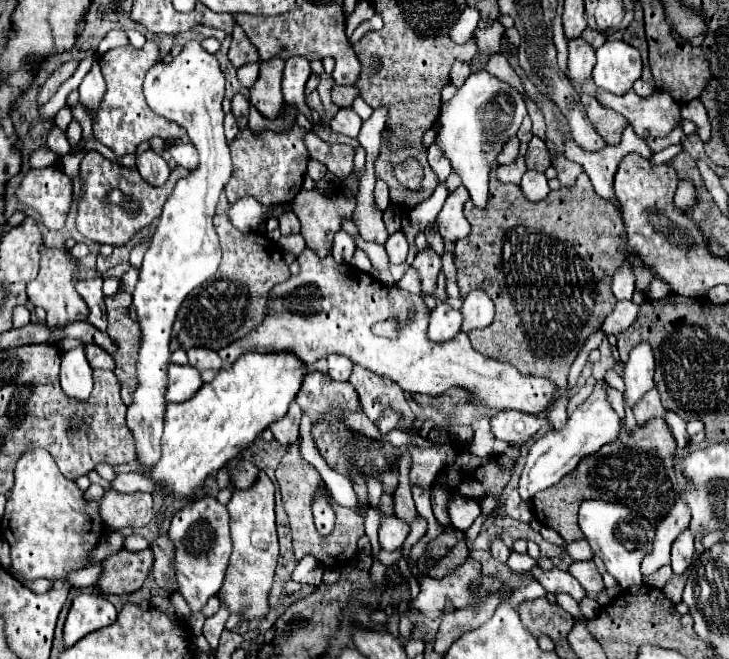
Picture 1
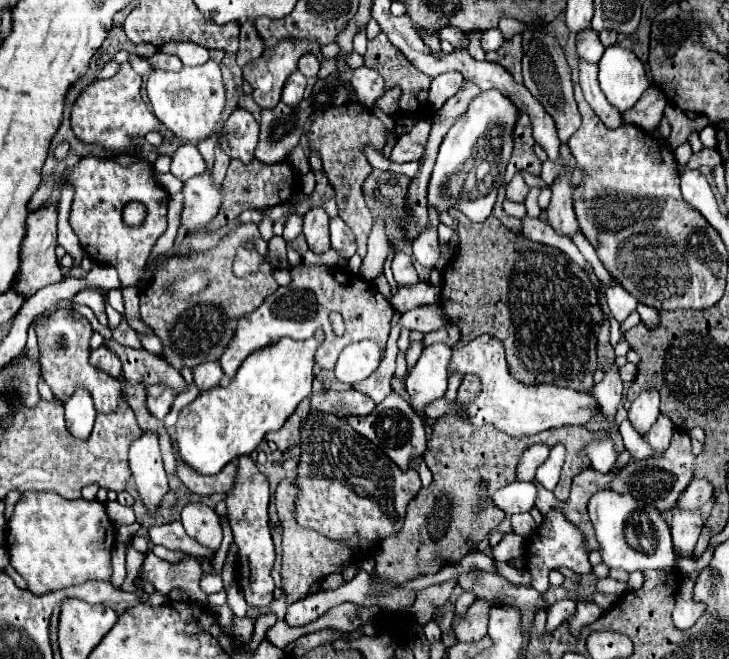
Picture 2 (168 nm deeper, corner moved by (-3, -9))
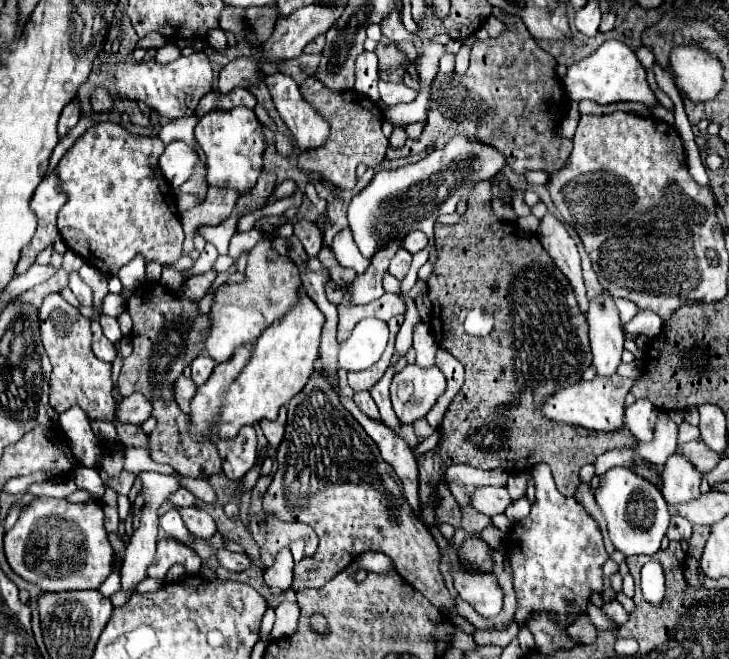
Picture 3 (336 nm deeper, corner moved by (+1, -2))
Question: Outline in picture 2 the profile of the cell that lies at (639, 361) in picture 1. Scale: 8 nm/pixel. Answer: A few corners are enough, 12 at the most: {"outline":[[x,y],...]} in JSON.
{"outline":[[642,392],[628,410],[632,426],[646,434],[660,416],[658,392]]}

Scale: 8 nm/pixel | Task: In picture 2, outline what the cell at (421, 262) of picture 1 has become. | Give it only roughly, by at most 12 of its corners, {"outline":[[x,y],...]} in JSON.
{"outline":[[430,212],[430,226],[412,242],[414,258],[434,266],[440,254],[434,228],[438,220]]}

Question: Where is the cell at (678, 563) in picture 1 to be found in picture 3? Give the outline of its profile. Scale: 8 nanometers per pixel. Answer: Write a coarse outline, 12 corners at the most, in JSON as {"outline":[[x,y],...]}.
{"outline":[[674,453],[660,475],[660,493],[678,505],[700,497],[700,473]]}

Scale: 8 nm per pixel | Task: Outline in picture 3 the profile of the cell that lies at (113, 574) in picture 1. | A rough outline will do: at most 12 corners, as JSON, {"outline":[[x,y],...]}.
{"outline":[[160,539],[148,575],[164,579],[176,563],[198,575],[198,553],[174,539]]}

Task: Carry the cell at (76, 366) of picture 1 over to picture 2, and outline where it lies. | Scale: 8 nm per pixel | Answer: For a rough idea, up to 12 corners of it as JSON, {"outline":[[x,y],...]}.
{"outline":[[82,388],[64,404],[74,438],[88,438],[96,418],[90,394]]}

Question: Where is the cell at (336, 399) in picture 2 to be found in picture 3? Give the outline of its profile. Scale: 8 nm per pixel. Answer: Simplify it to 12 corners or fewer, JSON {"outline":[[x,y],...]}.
{"outline":[[368,391],[354,393],[354,401],[368,417],[380,419]]}

